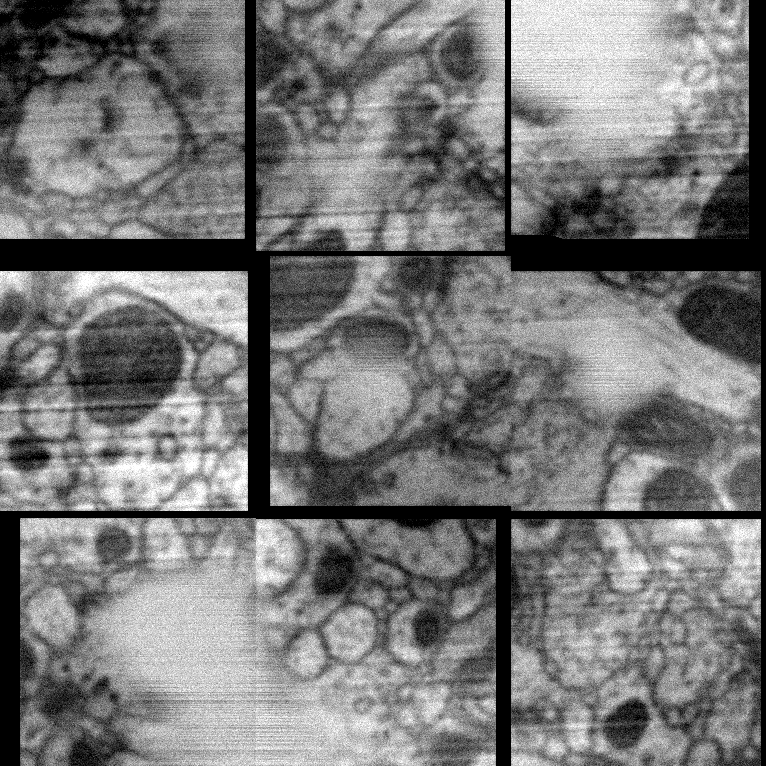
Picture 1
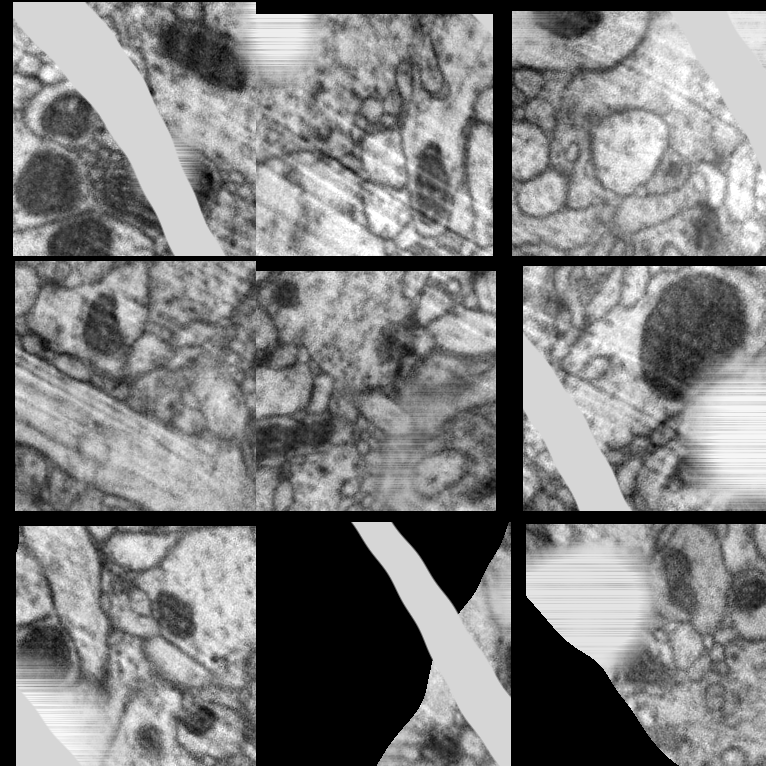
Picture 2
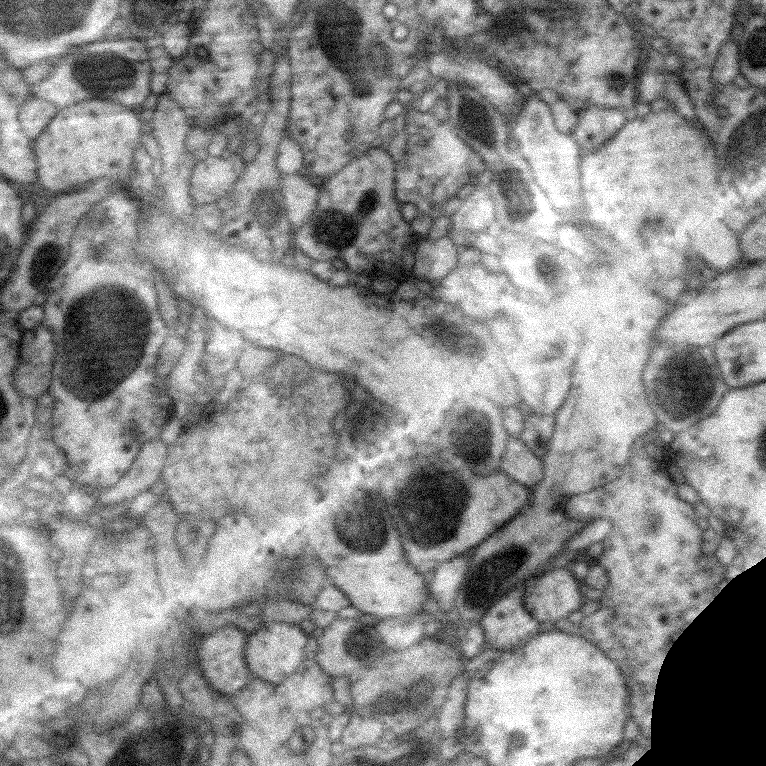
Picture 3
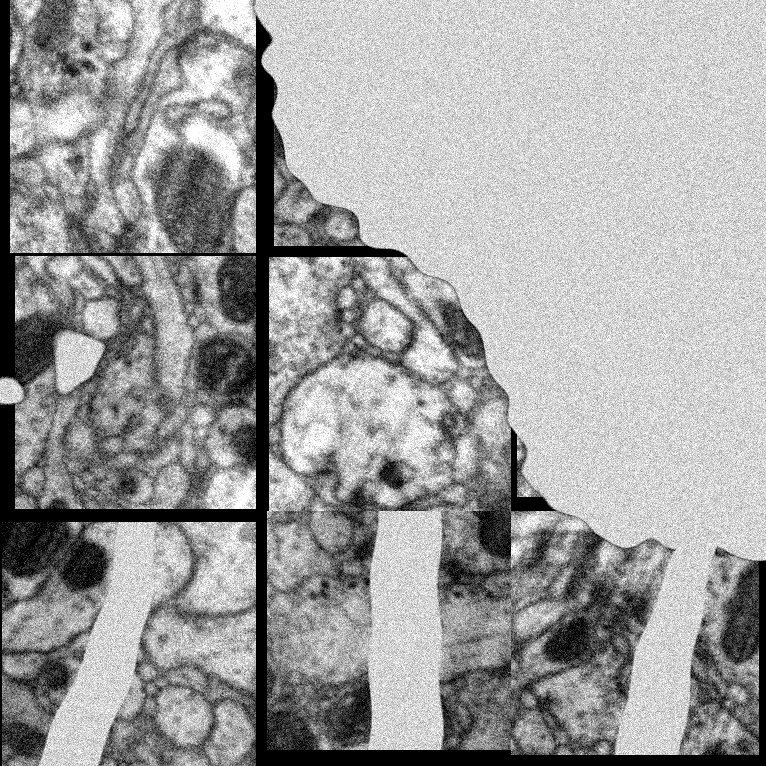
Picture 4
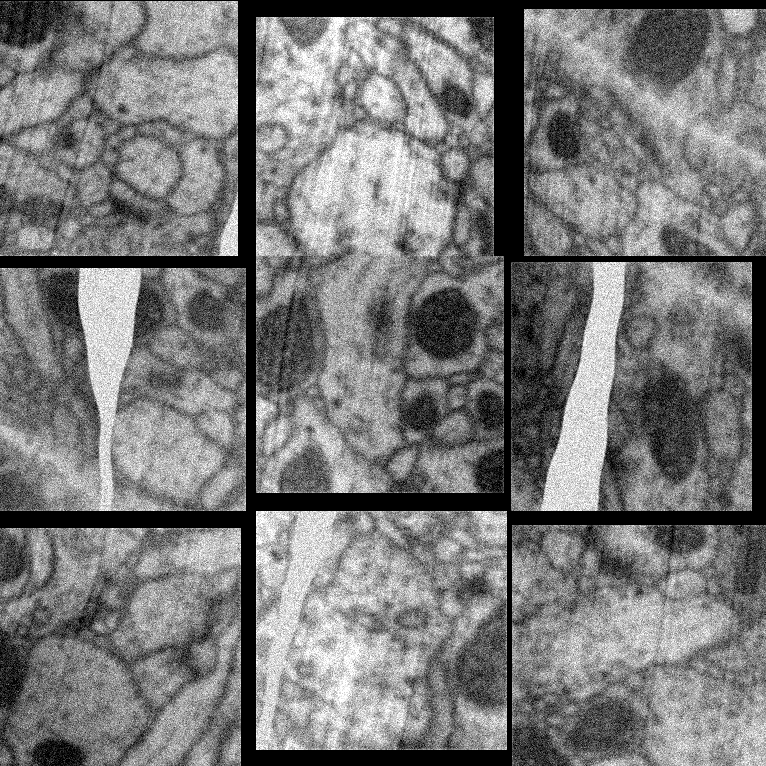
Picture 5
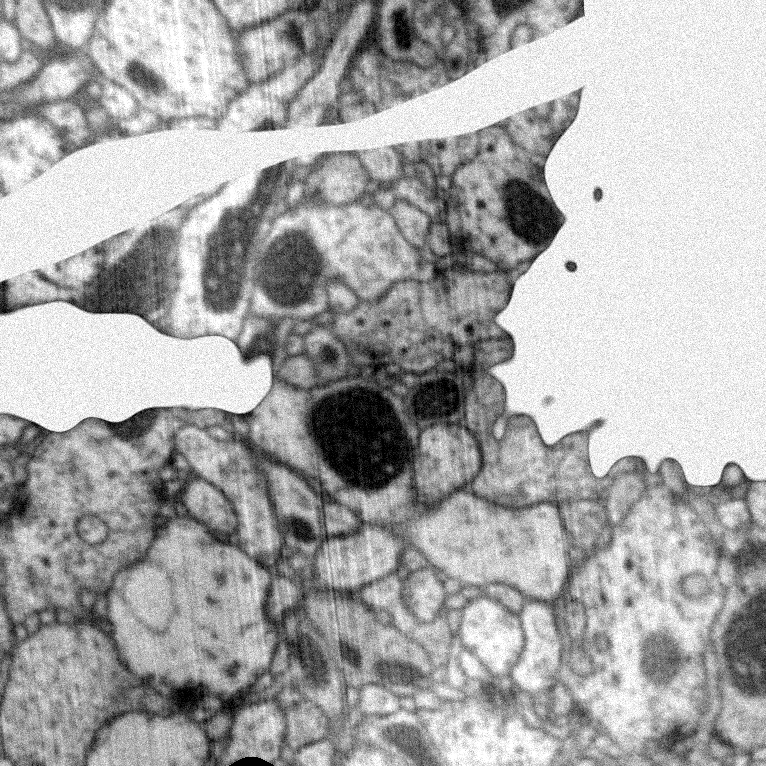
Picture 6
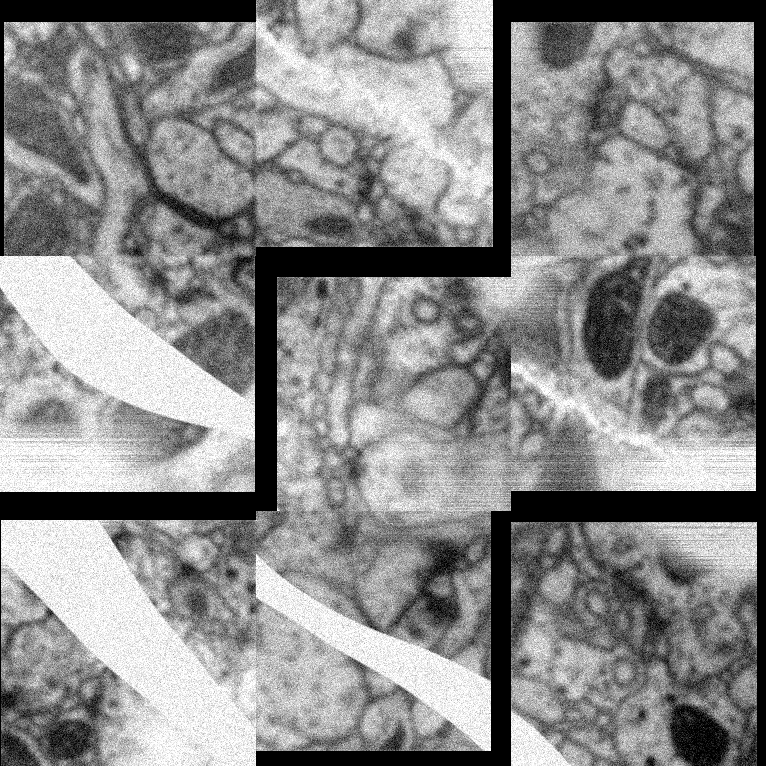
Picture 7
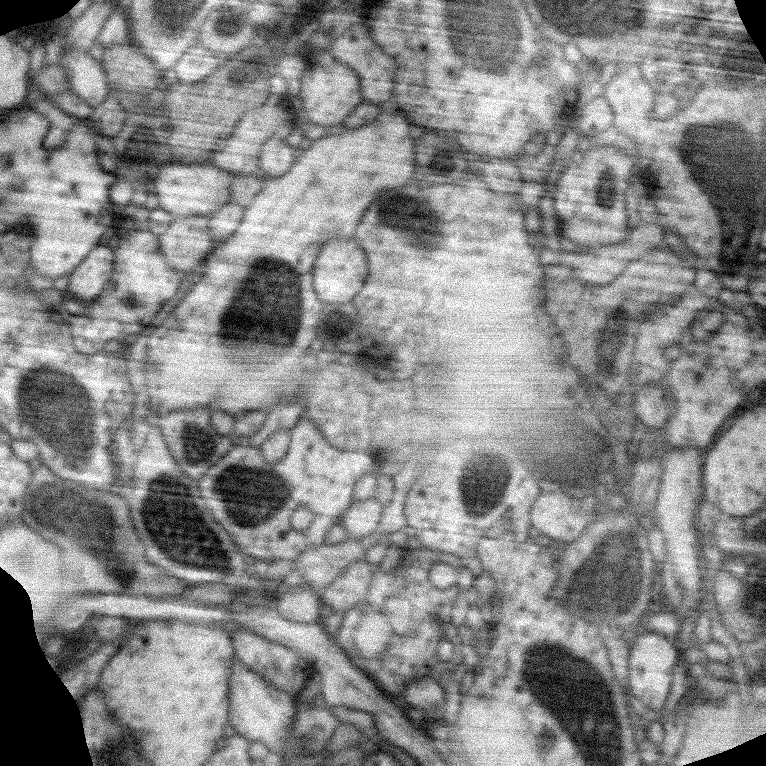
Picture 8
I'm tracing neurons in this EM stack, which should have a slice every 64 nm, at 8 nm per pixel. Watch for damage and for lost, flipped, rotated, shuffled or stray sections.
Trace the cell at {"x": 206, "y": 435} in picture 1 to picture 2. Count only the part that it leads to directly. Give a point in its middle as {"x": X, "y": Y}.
{"x": 604, "y": 299}

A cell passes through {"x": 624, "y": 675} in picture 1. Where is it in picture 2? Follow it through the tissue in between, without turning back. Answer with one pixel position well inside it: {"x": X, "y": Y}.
{"x": 97, "y": 324}

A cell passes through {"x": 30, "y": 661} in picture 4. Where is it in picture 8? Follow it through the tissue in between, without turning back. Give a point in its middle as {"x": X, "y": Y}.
{"x": 276, "y": 116}

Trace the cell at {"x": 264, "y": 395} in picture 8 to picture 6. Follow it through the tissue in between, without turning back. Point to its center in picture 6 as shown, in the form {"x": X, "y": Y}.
{"x": 299, "y": 372}

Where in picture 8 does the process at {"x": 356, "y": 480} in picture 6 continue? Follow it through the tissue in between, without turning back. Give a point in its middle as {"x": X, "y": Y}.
{"x": 253, "y": 312}

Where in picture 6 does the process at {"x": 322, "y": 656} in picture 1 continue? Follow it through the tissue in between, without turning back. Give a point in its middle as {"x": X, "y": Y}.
{"x": 538, "y": 670}

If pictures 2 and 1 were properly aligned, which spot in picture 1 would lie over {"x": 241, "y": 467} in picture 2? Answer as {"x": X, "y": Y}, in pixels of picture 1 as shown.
{"x": 439, "y": 460}

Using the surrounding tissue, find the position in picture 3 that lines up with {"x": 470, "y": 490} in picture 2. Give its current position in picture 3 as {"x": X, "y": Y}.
{"x": 347, "y": 48}

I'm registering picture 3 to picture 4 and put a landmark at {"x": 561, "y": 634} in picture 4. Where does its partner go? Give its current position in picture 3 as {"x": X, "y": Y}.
{"x": 475, "y": 108}

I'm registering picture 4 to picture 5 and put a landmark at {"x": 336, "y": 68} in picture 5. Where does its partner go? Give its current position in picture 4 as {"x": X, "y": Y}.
{"x": 335, "y": 291}

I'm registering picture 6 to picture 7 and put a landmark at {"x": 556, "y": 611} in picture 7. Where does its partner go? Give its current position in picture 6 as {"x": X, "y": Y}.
{"x": 393, "y": 29}

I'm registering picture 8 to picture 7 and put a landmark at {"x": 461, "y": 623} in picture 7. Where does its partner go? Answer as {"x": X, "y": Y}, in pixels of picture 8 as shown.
{"x": 317, "y": 657}

